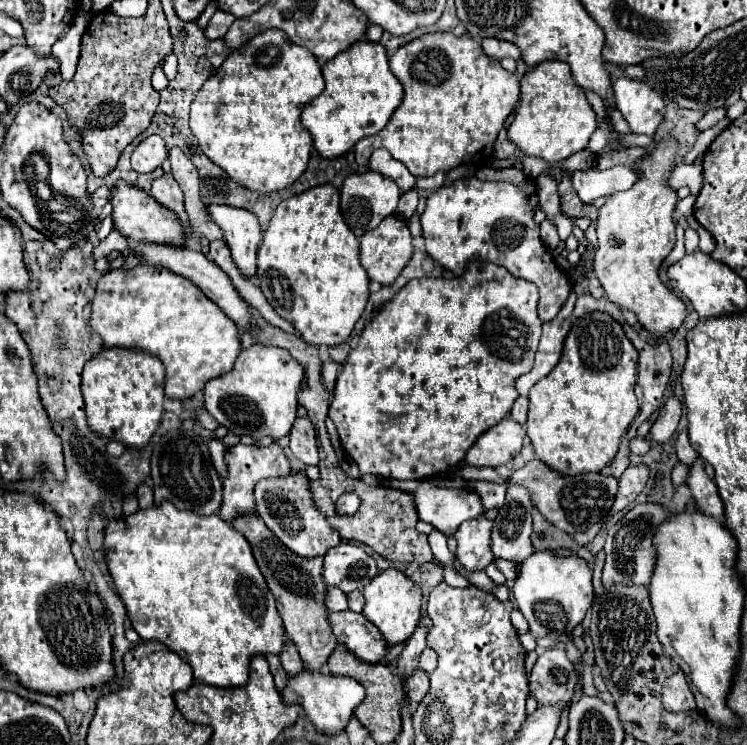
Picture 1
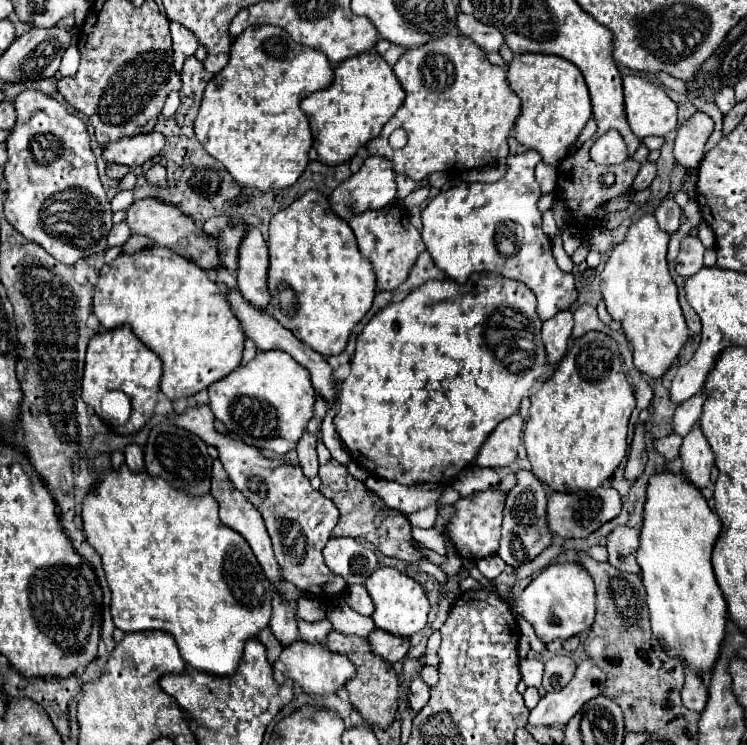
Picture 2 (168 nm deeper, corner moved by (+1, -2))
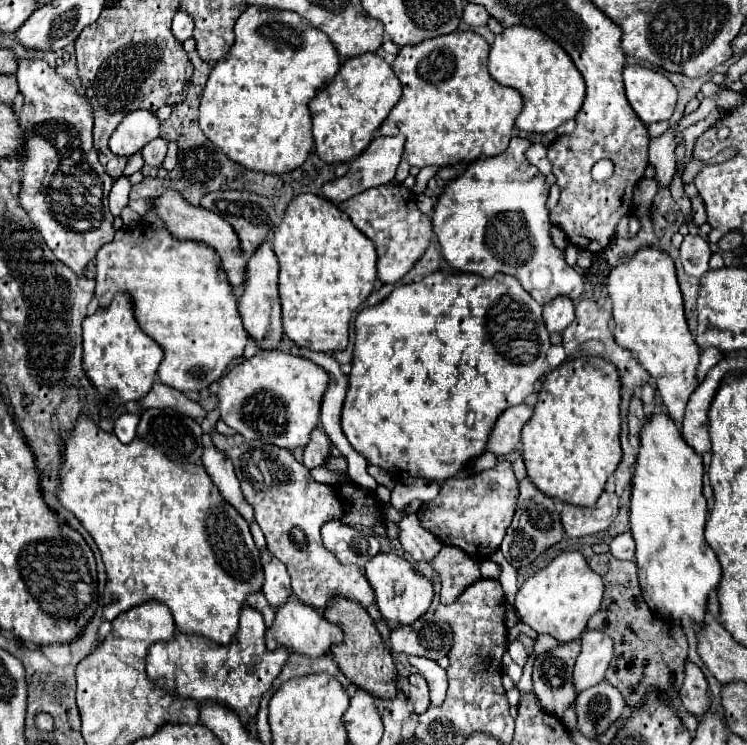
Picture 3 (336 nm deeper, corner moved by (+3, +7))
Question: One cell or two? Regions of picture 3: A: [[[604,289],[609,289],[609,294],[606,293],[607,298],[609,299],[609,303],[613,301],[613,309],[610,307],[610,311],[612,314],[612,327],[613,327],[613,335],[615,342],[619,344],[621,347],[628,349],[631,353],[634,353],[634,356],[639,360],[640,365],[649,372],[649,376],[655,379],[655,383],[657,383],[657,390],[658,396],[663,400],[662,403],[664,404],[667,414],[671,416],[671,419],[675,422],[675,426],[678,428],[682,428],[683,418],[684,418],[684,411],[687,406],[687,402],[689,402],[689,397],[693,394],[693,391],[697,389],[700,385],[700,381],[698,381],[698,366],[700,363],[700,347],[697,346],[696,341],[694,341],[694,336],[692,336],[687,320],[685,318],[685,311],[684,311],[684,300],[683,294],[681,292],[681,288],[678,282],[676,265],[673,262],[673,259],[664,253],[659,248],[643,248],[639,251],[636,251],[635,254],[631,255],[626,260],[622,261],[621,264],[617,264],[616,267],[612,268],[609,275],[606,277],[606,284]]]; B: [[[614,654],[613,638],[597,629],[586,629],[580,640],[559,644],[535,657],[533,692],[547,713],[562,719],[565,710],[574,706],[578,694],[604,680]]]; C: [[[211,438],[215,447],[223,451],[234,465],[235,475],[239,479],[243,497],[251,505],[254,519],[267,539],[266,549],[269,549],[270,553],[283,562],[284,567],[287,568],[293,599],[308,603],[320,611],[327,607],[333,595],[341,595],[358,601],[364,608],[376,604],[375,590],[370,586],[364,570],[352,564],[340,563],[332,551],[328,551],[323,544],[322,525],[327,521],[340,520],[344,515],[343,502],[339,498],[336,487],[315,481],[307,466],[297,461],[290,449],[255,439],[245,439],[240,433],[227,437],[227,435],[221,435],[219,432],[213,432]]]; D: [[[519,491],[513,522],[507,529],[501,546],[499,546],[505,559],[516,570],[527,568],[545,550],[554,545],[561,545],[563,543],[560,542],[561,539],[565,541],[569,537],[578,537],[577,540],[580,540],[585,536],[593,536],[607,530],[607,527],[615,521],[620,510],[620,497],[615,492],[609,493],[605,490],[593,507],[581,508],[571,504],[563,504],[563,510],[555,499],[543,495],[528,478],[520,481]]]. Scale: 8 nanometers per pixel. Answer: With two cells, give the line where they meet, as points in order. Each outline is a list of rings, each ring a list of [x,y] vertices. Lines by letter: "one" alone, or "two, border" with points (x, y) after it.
A: one
B: two, border (580, 639), (580, 651), (576, 656), (572, 675), (574, 687), (579, 692)
C: one
D: two, border (562, 510), (560, 513), (560, 523), (563, 527), (565, 538)

